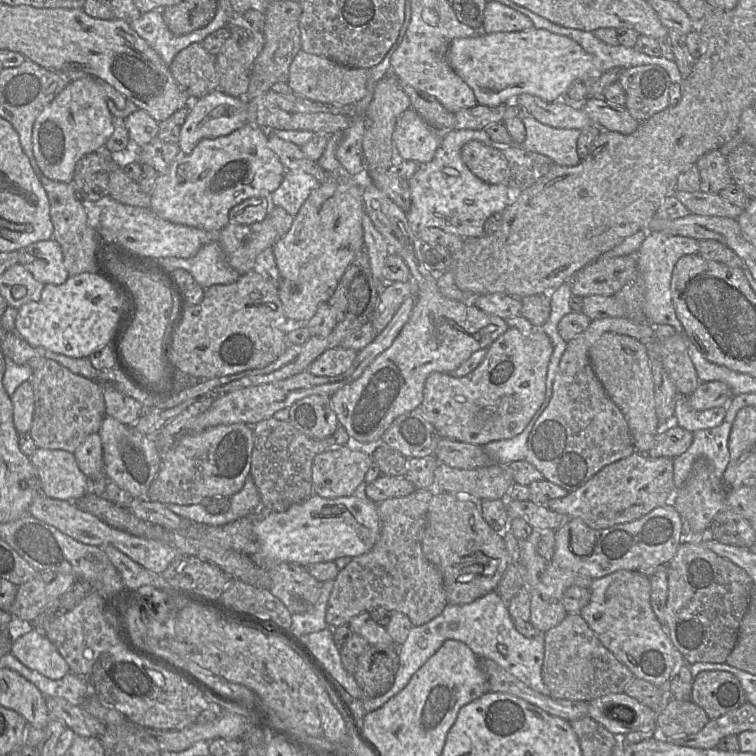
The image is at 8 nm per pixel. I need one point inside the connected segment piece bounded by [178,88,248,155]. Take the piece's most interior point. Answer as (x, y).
(216, 114)

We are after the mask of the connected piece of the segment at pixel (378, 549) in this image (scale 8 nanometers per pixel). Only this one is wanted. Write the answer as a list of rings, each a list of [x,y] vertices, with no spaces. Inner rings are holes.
[[[415,489],[407,496],[389,498],[377,504],[379,537],[371,550],[352,558],[335,578],[325,616],[329,628],[348,625],[353,617],[380,607],[405,614],[413,626],[421,626],[443,612],[448,603],[443,577],[422,551],[433,493],[432,489]]]

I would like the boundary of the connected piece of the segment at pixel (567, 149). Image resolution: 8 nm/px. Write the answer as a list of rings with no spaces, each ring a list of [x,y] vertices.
[[[523,115],[521,118],[526,129],[521,148],[545,155],[556,165],[575,166],[579,163],[577,140],[580,130],[550,127],[531,115]]]

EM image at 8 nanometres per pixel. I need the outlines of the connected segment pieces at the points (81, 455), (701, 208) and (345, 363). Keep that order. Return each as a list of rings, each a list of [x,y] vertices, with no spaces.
[[[99,433],[88,435],[76,449],[74,455],[78,467],[90,481],[94,481],[104,475],[103,447]]]
[[[673,190],[672,194],[691,214],[736,219],[743,211],[743,208],[723,199],[719,194],[704,193],[700,190],[696,192]]]
[[[340,346],[322,353],[309,366],[307,371],[315,376],[334,377],[345,373],[353,364],[358,352]]]

